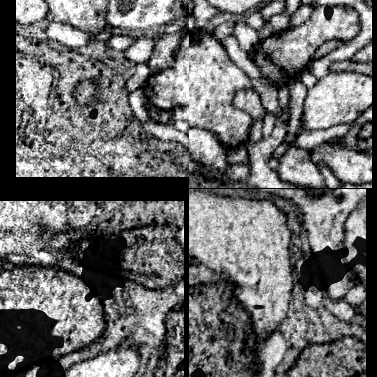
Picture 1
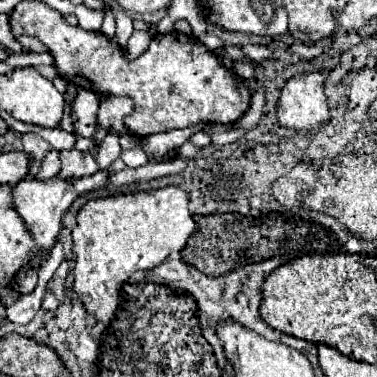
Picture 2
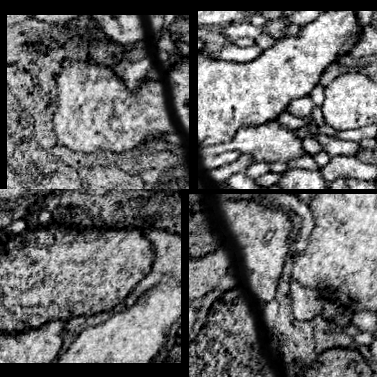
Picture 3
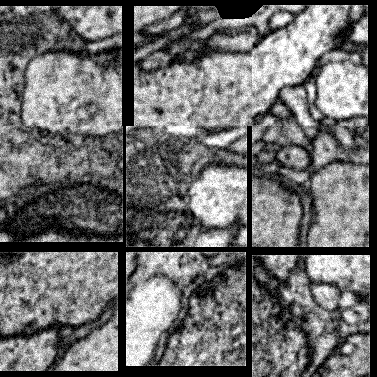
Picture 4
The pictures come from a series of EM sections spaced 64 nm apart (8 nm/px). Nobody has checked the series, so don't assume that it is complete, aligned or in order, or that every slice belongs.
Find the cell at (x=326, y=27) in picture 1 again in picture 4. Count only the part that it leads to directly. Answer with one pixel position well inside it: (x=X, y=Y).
(x=71, y=101)

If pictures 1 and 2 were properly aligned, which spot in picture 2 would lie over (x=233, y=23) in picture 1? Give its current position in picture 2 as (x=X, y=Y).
(x=137, y=24)

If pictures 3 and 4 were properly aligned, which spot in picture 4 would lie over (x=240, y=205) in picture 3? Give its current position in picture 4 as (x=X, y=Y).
(x=257, y=186)

